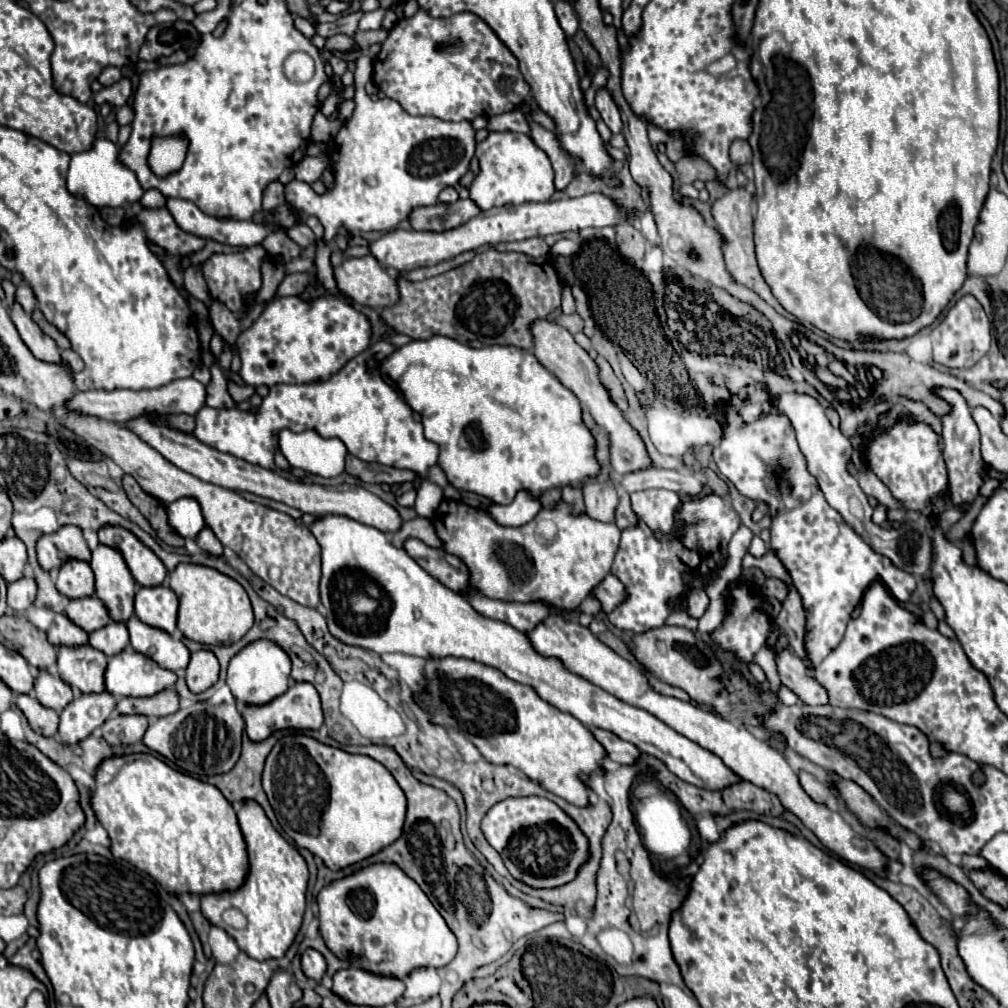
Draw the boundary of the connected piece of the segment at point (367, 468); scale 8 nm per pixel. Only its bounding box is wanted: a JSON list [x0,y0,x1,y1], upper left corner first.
[345,455,421,483]

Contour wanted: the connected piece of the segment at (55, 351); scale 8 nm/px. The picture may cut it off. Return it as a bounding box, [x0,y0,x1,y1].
[11,303,63,365]

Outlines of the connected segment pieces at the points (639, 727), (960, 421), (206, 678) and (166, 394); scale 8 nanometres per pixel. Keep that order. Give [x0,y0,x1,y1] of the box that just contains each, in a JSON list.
[[311,515,741,791],[939,389,987,505],[187,651,219,693],[65,377,205,423]]

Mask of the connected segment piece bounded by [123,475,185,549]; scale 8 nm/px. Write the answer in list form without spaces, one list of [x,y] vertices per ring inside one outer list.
[[[123,475],[123,489],[125,489],[129,501],[151,523],[151,527],[155,529],[155,533],[157,533],[157,537],[161,541],[165,541],[167,545],[177,547],[177,549],[185,545],[185,541],[167,525],[167,511],[165,511],[163,503],[159,503],[155,497],[151,497],[149,493],[145,493],[131,475]]]

